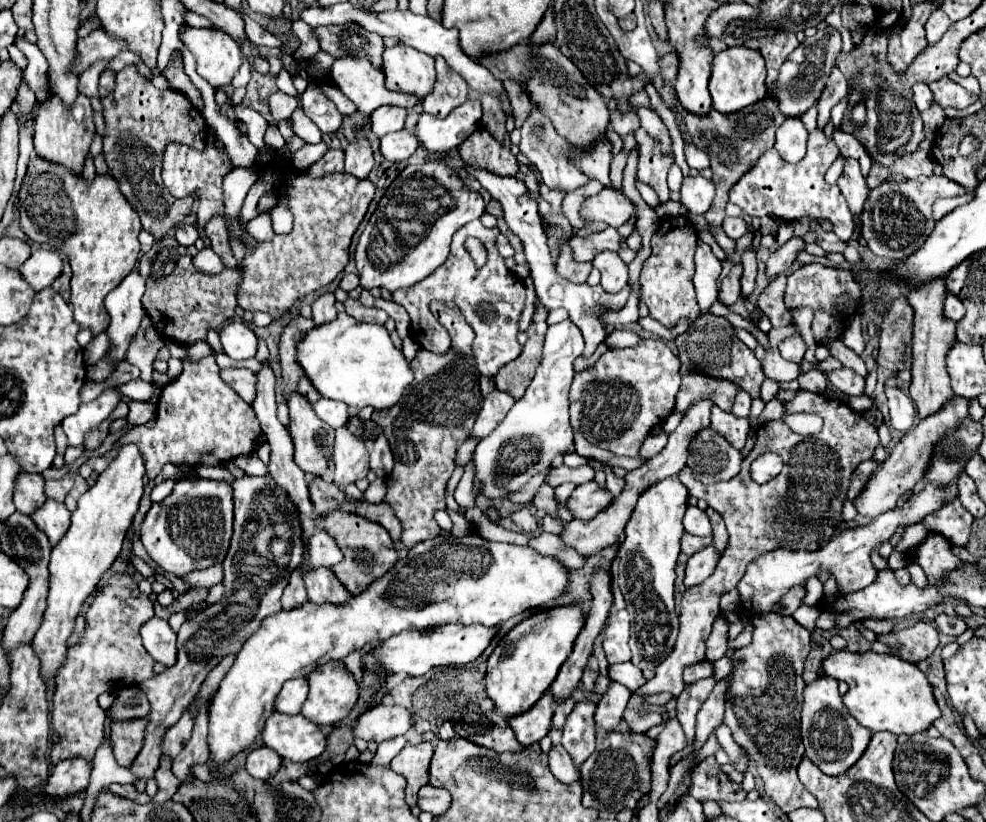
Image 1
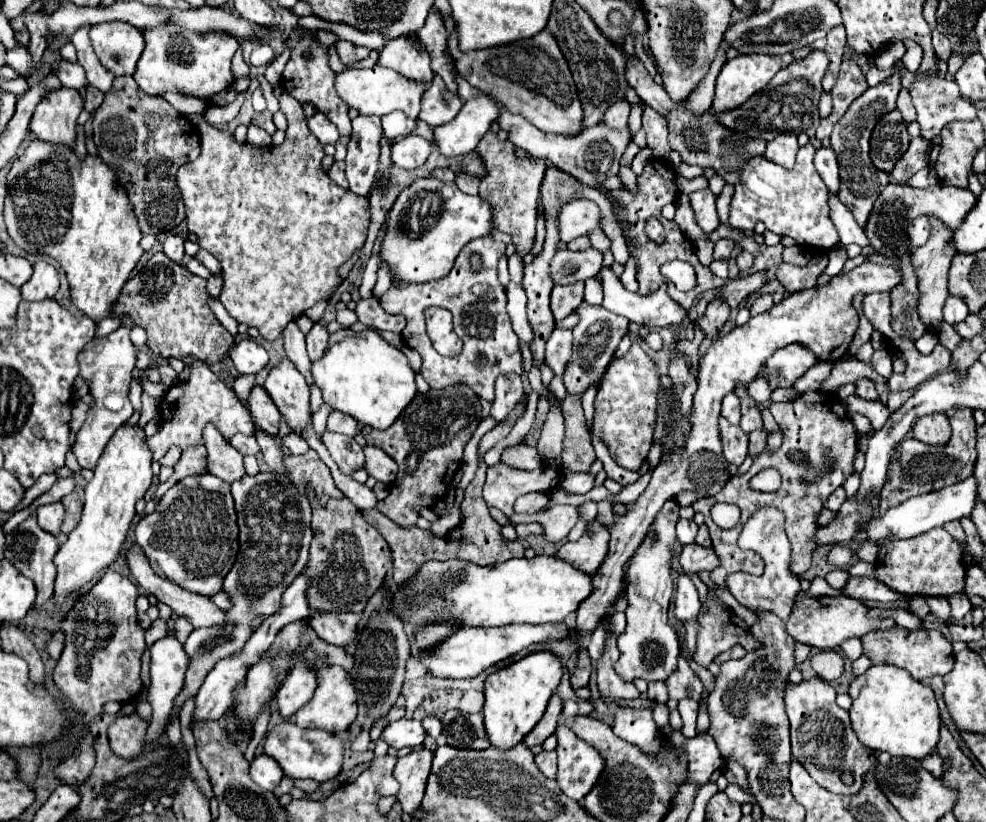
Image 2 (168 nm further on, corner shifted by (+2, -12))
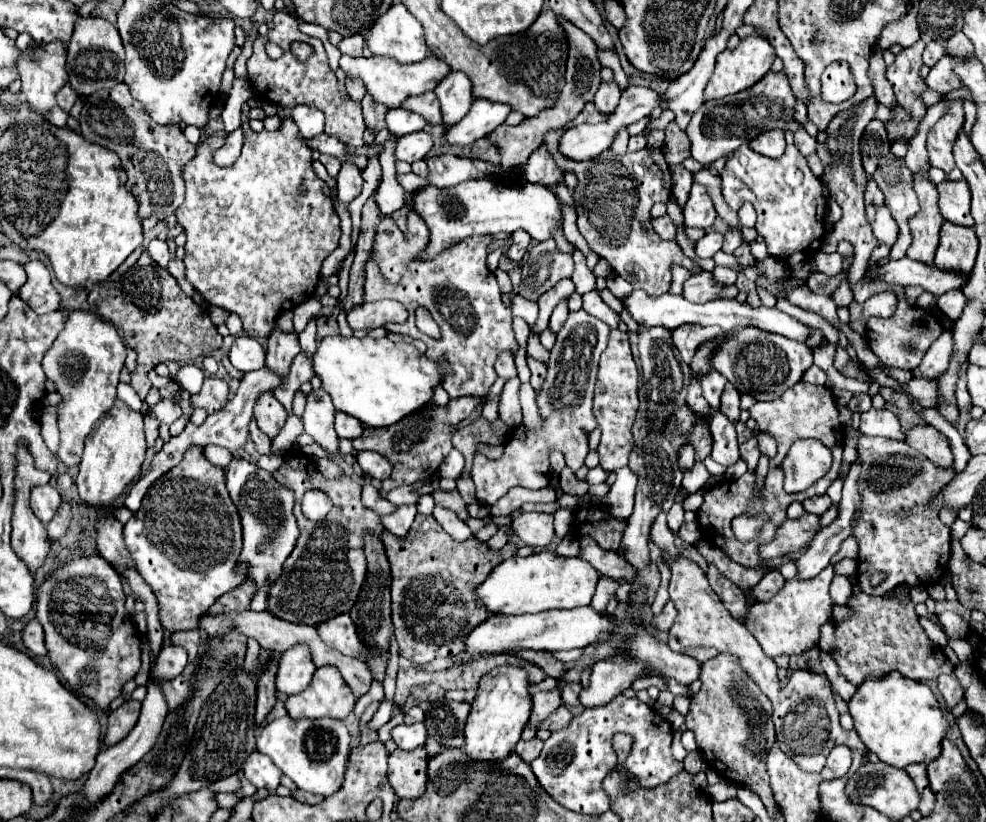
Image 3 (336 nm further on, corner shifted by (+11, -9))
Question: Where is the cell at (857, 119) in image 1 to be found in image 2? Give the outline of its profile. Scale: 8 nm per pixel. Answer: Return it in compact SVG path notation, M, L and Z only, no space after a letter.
M895 65L895 71L891 77L887 77L883 83L869 87L863 95L859 95L847 113L835 123L831 133L831 149L837 153L839 167L841 167L841 189L839 189L839 201L853 213L855 221L865 227L867 215L871 213L871 207L875 199L879 197L879 191L883 191L885 185L891 183L891 173L877 169L869 159L869 137L879 121L881 115L895 109L897 95L901 91L901 67Z

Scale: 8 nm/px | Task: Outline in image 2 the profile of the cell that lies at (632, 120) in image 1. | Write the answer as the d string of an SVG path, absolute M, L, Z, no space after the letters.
M627 101L613 103L607 109L607 115L605 115L603 123L607 127L611 127L611 129L625 129L627 127L627 119L629 119L629 109L631 109L631 105Z

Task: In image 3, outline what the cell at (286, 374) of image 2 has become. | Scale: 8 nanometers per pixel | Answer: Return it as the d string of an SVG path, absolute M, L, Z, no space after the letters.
M272 328L268 336L268 348L266 348L266 366L274 368L276 372L282 372L282 380L286 378L286 372L290 370L290 364L294 356L300 352L298 344L298 332L284 332L280 328Z

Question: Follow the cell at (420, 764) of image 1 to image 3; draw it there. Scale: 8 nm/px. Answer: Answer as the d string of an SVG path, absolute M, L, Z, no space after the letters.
M396 748L388 758L388 780L398 798L418 798L426 792L428 758Z

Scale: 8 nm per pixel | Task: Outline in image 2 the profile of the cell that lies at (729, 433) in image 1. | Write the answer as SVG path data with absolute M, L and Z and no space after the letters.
M723 417L719 419L719 431L721 431L721 439L723 439L725 459L733 465L741 465L747 455L749 437L743 433L741 427L727 423L727 419L723 419Z

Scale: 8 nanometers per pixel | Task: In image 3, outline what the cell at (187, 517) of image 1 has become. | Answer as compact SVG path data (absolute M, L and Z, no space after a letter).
M190 446L184 452L182 462L148 488L140 510L134 512L134 516L124 524L124 542L136 570L156 594L160 622L170 634L196 630L200 618L208 612L216 598L234 590L246 580L246 568L236 570L242 552L240 514L228 496L224 470L208 462L202 446Z

